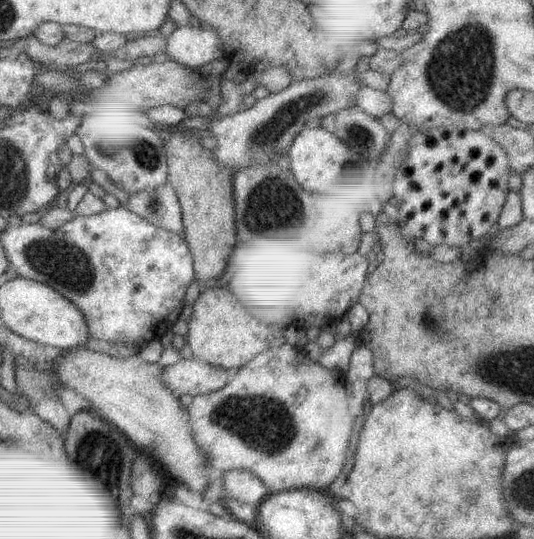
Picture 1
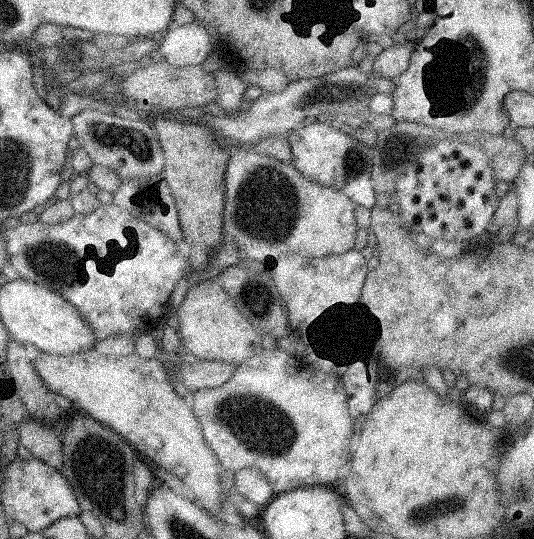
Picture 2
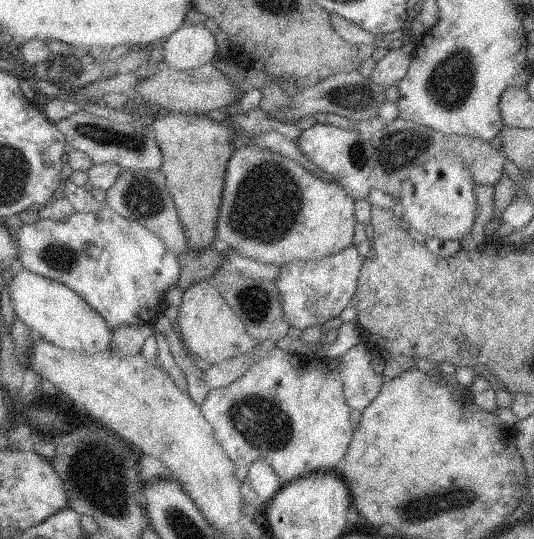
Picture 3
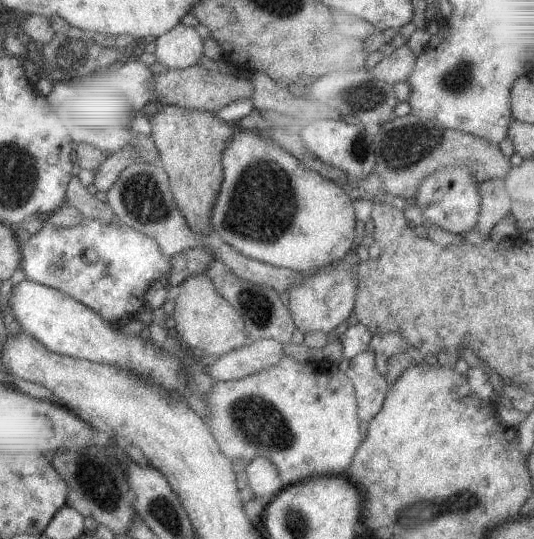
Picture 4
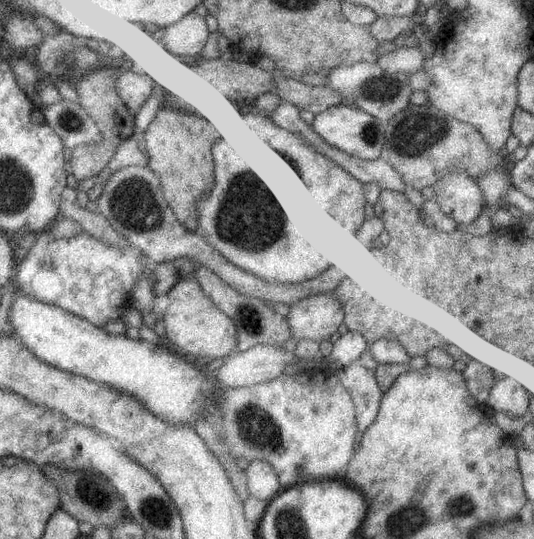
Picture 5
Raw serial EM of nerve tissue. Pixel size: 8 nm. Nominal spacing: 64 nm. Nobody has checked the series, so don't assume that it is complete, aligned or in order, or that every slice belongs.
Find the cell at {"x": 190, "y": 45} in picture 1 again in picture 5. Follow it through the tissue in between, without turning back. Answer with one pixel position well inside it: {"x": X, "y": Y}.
{"x": 188, "y": 38}

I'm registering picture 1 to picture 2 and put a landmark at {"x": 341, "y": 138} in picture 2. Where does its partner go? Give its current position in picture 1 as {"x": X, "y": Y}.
{"x": 343, "y": 142}

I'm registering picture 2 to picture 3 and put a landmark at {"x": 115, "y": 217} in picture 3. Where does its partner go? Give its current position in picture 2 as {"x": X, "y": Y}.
{"x": 117, "y": 220}

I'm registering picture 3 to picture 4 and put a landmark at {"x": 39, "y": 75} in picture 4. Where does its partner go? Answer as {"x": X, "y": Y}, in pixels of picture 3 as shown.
{"x": 31, "y": 89}

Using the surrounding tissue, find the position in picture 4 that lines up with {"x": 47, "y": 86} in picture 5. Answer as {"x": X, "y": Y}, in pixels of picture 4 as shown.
{"x": 53, "y": 78}

